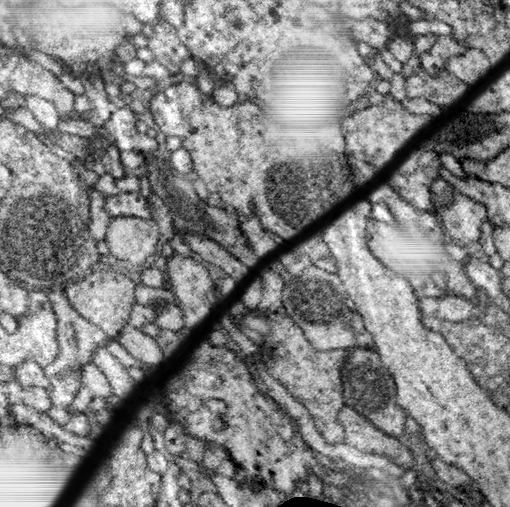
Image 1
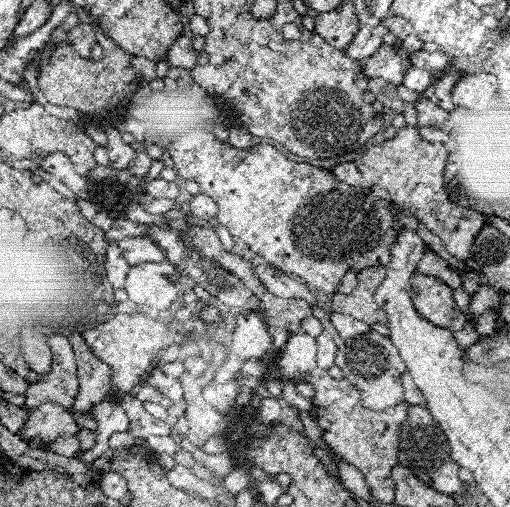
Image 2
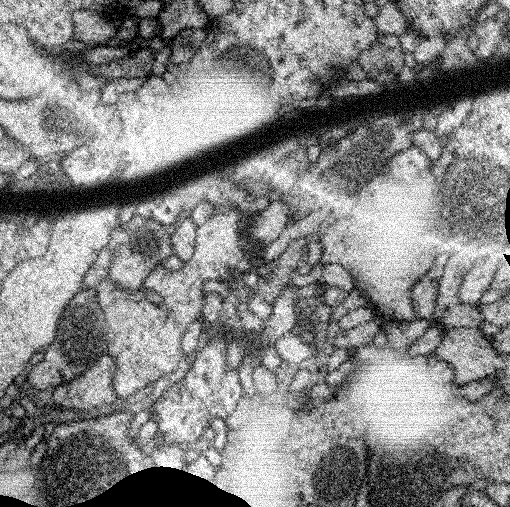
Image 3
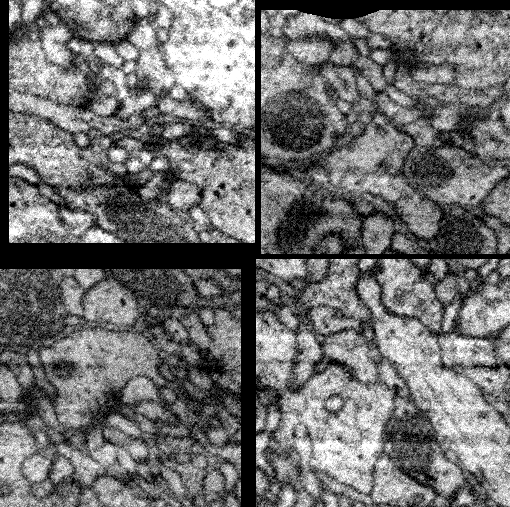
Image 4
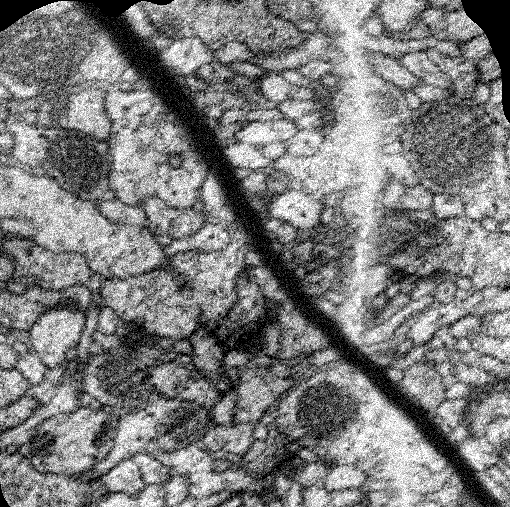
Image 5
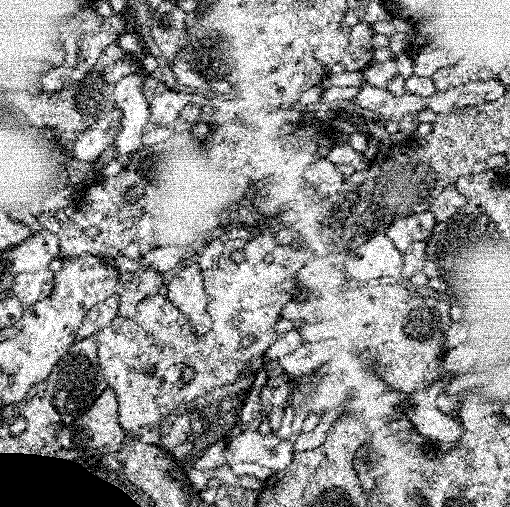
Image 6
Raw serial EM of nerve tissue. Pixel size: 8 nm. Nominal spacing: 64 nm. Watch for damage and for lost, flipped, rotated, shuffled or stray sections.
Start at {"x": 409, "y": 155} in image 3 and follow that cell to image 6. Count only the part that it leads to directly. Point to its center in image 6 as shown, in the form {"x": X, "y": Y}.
{"x": 402, "y": 234}

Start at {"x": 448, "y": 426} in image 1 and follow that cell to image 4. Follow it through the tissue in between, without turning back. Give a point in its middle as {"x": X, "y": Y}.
{"x": 463, "y": 423}

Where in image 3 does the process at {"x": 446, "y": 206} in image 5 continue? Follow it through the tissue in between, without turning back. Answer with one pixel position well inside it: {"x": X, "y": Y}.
{"x": 427, "y": 142}

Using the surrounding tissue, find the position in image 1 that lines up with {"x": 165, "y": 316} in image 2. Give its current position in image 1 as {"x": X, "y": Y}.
{"x": 143, "y": 274}

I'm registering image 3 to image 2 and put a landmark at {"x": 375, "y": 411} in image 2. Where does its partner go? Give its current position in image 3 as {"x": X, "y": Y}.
{"x": 134, "y": 297}

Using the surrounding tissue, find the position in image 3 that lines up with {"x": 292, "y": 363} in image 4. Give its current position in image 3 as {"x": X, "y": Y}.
{"x": 197, "y": 260}

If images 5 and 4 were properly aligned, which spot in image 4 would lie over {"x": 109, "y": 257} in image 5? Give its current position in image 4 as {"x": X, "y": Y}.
{"x": 421, "y": 347}

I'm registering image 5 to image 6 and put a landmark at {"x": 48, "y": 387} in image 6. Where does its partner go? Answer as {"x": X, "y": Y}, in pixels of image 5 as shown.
{"x": 45, "y": 168}

